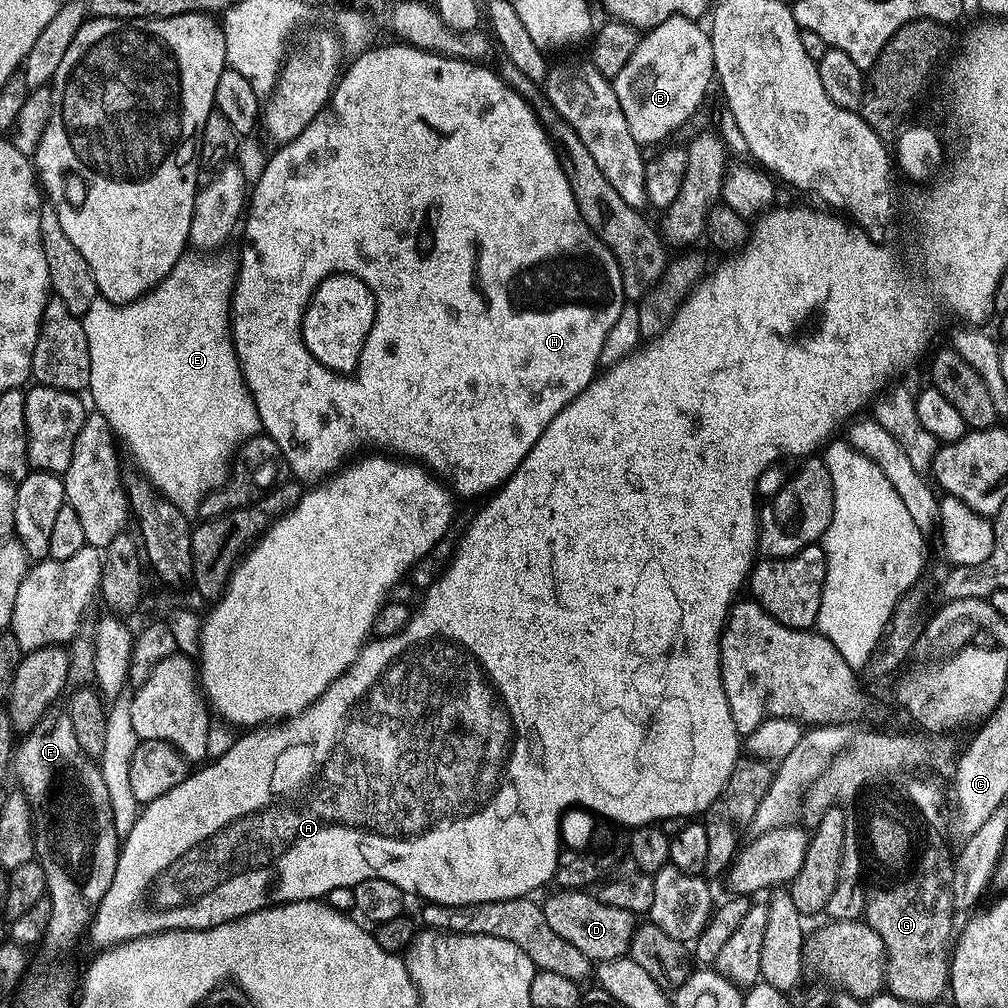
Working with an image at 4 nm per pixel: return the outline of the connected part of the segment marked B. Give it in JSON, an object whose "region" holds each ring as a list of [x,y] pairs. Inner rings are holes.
{"region":[[[675,16],[647,29],[637,39],[630,62],[626,62],[611,81],[629,123],[630,134],[639,145],[659,145],[662,142],[659,140],[686,123],[699,110],[708,87],[711,84],[713,87],[716,67],[712,37],[700,26],[697,21],[687,20],[685,16]]]}

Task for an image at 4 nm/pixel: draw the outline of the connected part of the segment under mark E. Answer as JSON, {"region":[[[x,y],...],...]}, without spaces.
{"region":[[[188,250],[180,257],[179,262],[158,281],[148,292],[131,300],[128,304],[115,304],[103,298],[96,299],[86,310],[82,318],[86,330],[86,342],[90,346],[90,382],[87,391],[92,392],[95,411],[102,413],[110,422],[113,433],[121,445],[128,447],[130,455],[136,459],[138,467],[144,471],[143,479],[171,504],[181,508],[185,514],[192,514],[200,507],[206,497],[215,492],[229,479],[230,465],[234,457],[247,440],[261,431],[258,410],[254,406],[254,398],[244,380],[244,372],[240,369],[240,360],[236,356],[236,346],[232,341],[232,289],[236,286],[238,264],[235,259],[223,256],[220,250]]]}

